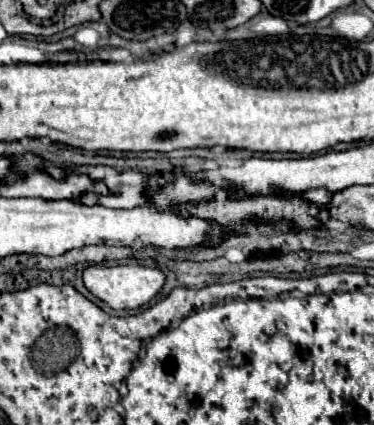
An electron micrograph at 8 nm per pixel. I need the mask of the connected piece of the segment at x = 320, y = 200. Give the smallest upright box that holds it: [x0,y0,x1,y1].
[300,190,332,208]

